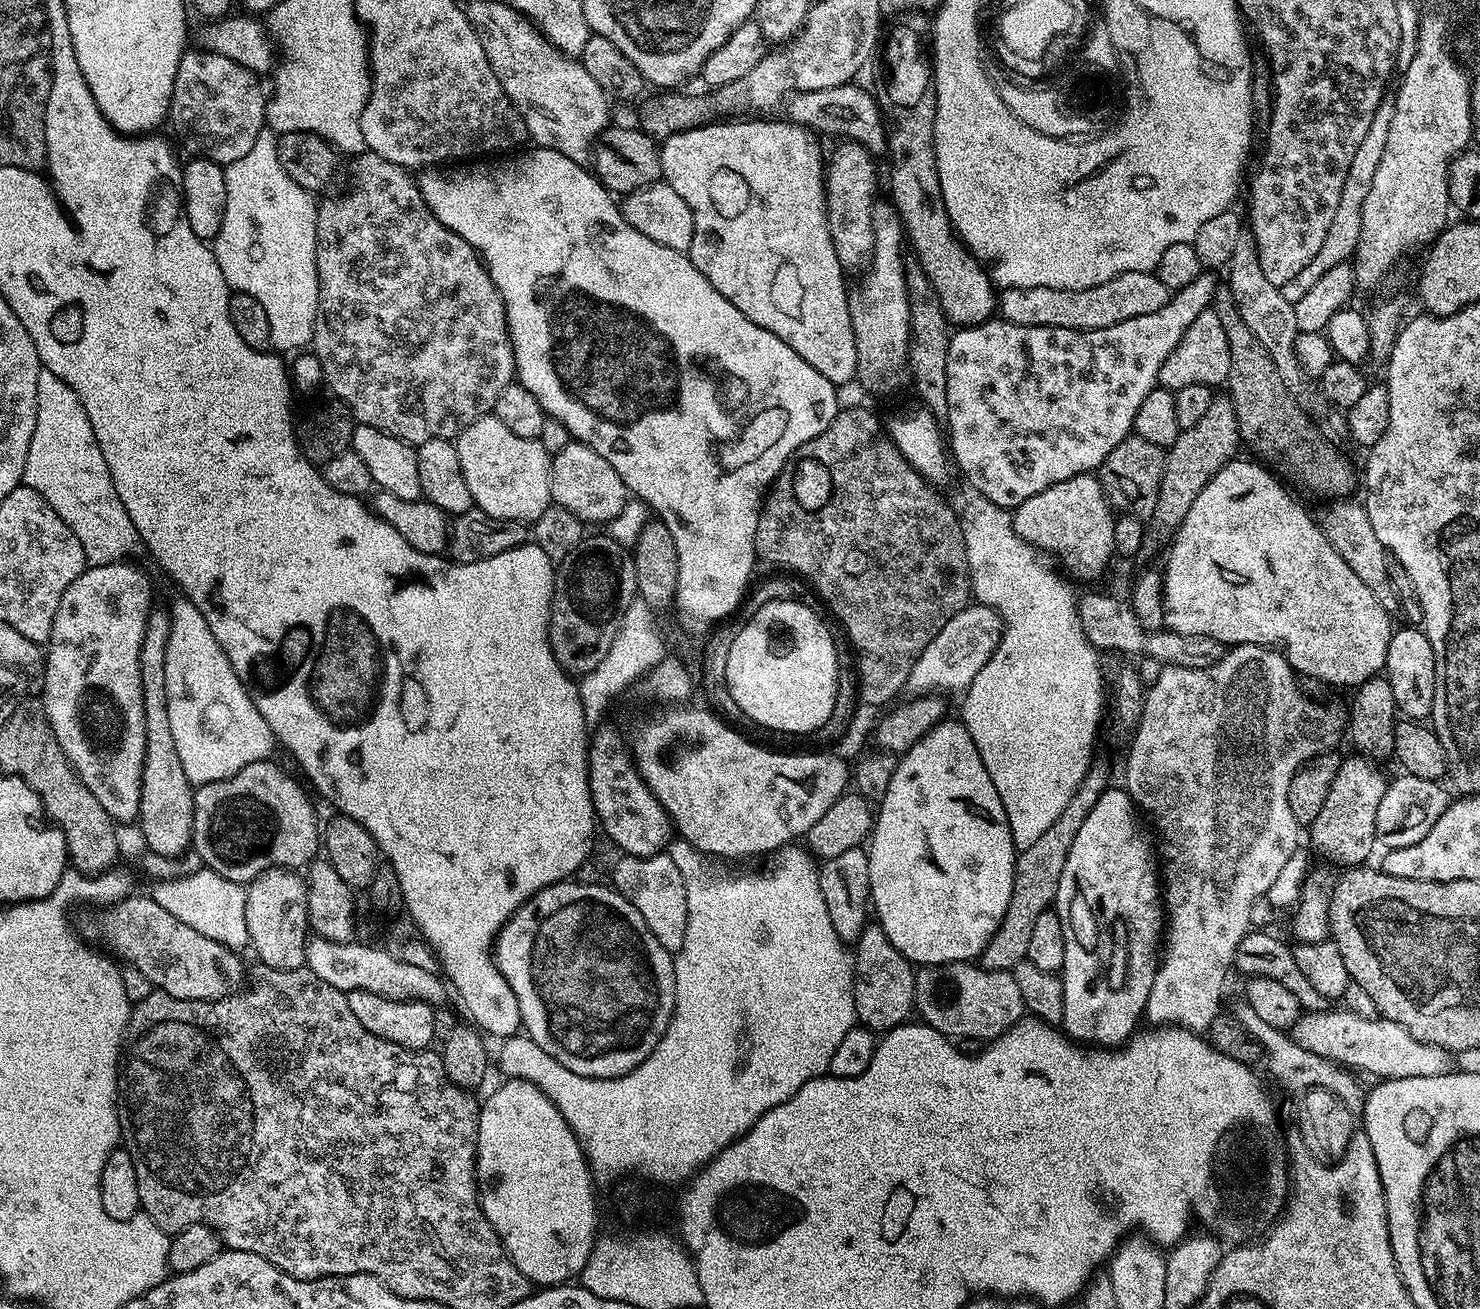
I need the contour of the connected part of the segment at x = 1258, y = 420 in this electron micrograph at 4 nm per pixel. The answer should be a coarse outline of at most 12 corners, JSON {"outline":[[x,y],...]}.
{"outline":[[1227,286],[1211,311],[1230,345],[1241,441],[1329,498],[1357,469],[1296,405]]}

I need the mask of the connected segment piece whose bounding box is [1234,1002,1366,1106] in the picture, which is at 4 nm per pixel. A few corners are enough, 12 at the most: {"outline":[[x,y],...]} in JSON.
{"outline":[[1246,1002],[1238,1022],[1264,1048],[1268,1072],[1288,1088],[1330,1090],[1363,1105],[1365,1089],[1343,1064],[1293,1042]]}

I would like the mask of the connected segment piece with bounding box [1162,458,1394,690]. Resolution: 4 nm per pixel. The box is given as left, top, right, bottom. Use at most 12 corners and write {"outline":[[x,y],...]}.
{"outline":[[1263,463],[1206,482],[1164,623],[1381,675],[1390,612]]}

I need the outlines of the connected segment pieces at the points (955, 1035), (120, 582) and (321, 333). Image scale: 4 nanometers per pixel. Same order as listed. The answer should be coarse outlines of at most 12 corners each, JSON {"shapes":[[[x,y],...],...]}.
{"shapes":[[[958,961],[960,986],[924,1023],[954,1040],[990,1042],[1023,1019],[1013,973]],[[85,567],[46,645],[44,713],[95,785],[116,760],[120,822],[140,815],[138,658],[152,584]],[[367,150],[316,210],[311,351],[419,446],[516,363],[480,253]]]}

